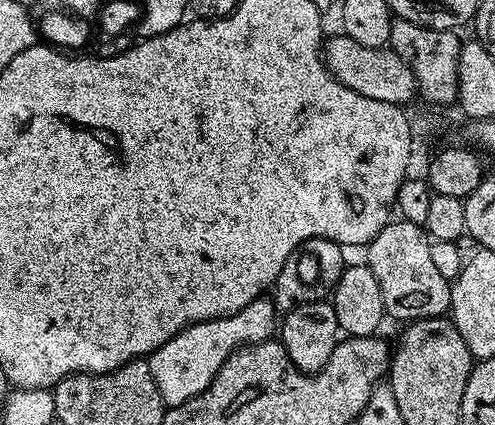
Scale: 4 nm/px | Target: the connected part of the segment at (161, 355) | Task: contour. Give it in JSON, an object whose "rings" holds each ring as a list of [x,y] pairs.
{"rings":[[[267,296],[259,297],[254,303],[242,307],[229,317],[219,317],[213,321],[199,321],[174,335],[174,339],[166,339],[162,347],[149,353],[146,360],[150,367],[150,375],[154,375],[154,383],[158,387],[158,395],[162,395],[165,406],[181,405],[194,395],[202,395],[210,383],[214,383],[214,375],[222,371],[222,365],[236,349],[243,345],[253,345],[269,340],[278,329],[278,310]]]}

